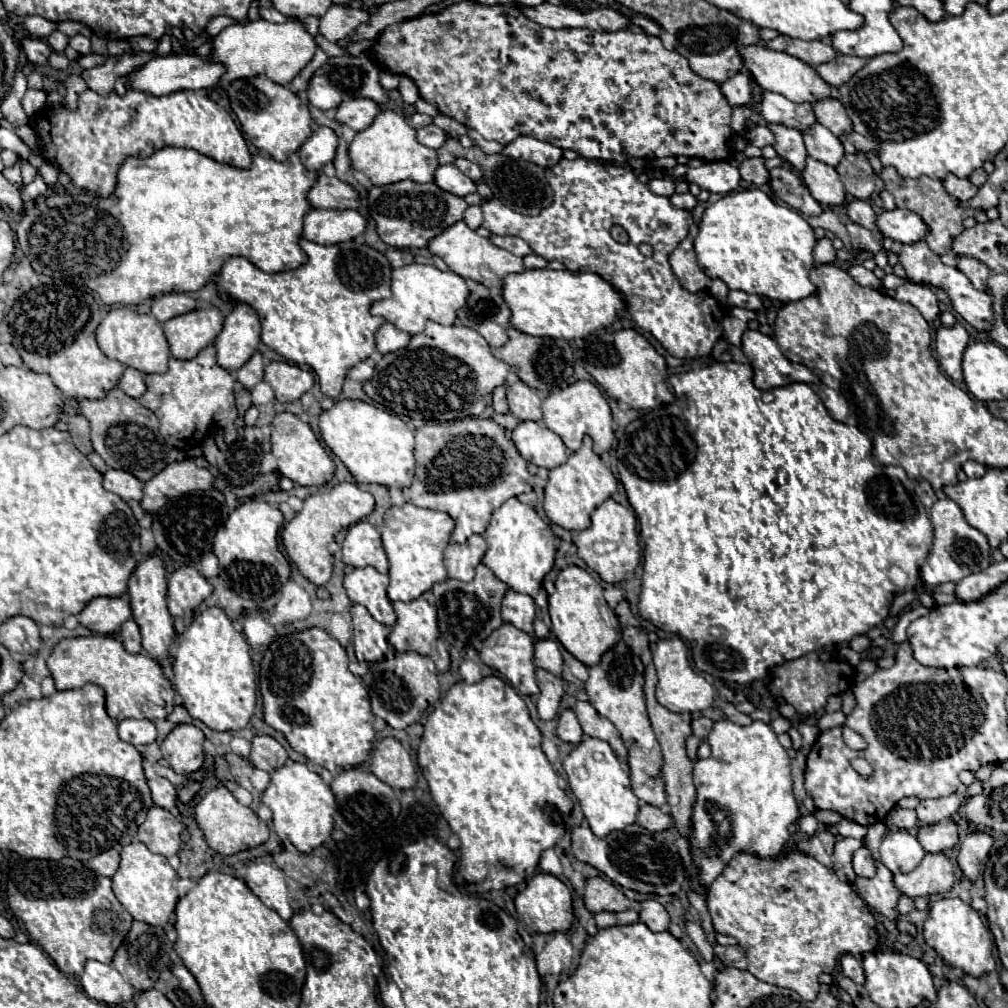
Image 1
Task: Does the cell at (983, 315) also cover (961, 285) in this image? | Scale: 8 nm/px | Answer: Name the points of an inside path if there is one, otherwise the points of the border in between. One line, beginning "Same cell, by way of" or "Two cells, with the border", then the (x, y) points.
Same cell, by way of (984, 308)

